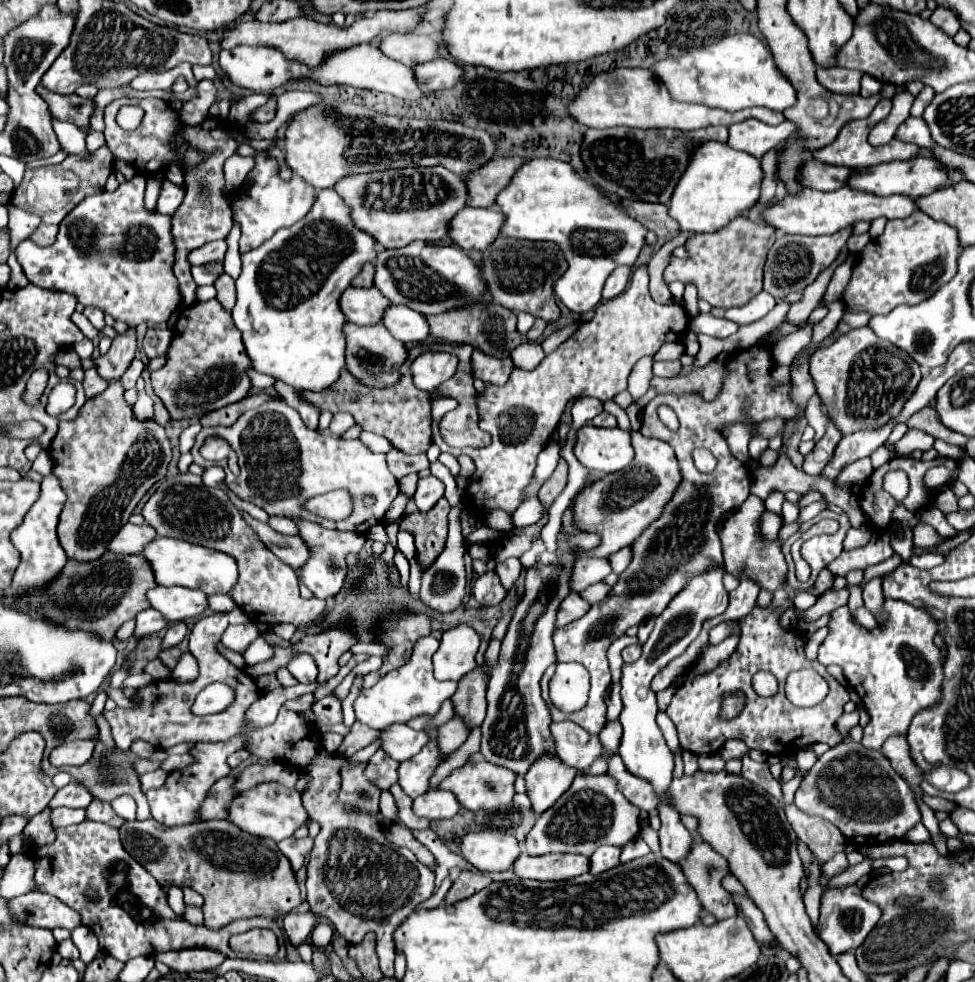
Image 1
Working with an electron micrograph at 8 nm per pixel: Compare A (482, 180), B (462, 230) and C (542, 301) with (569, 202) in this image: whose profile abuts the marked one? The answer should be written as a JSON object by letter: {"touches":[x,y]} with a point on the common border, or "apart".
{"A":{"touches":[509,182]},"B":{"touches":[504,216]},"C":{"touches":[544,241]}}

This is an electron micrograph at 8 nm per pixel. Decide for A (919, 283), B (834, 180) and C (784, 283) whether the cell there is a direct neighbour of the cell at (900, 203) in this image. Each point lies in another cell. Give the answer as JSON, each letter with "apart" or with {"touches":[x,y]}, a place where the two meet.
{"A":{"touches":[904,217]},"B":{"touches":[826,191]},"C":{"touches":[816,235]}}

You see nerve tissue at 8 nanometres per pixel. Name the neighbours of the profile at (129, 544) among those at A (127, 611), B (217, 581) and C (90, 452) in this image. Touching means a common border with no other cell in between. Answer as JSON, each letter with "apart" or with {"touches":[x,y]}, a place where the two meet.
{"A":{"touches":[123,553]},"B":{"touches":[149,544]},"C":{"touches":[115,534]}}

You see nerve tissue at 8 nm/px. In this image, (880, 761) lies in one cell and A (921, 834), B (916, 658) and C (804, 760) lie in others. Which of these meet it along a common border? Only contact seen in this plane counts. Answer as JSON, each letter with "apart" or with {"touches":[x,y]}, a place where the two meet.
{"A":{"touches":[911,828]},"B":{"touches":[868,747]},"C":{"touches":[812,765]}}

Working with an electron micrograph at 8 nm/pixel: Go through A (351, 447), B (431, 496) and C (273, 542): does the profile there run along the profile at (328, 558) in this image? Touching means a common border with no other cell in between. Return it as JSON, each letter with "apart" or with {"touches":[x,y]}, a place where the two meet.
{"A":{"touches":[330,527]},"B":"apart","C":{"touches":[307,549]}}

